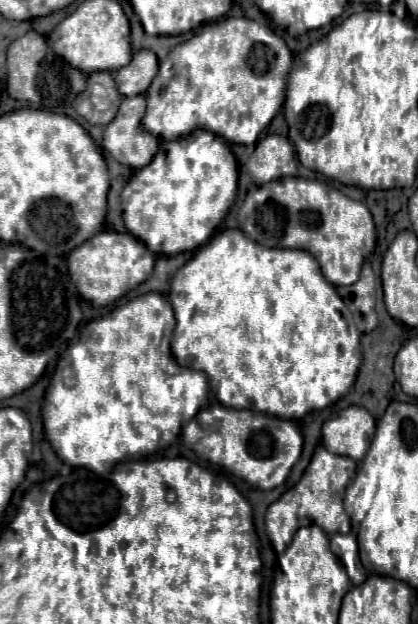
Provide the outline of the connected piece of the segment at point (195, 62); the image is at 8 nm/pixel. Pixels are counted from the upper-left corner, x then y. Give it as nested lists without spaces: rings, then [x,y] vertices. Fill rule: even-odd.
[[[234,16],[206,23],[193,39],[173,47],[167,61],[159,65],[159,73],[147,91],[147,115],[143,119],[143,127],[163,141],[189,135],[195,129],[207,129],[231,143],[255,144],[258,135],[279,113],[285,101],[291,63],[293,53],[289,51],[285,41],[267,25],[261,25],[247,17]]]

